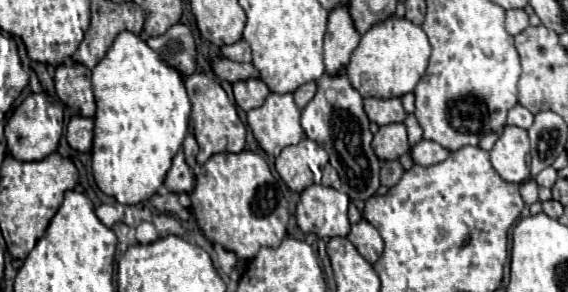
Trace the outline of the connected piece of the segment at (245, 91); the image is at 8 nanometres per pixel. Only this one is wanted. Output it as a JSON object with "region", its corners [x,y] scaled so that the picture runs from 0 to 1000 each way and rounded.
{"region":[[[433,271],[433,277],[419,277],[412,284],[412,332],[415,332],[415,353],[423,373],[430,380],[440,380],[454,360],[465,353],[468,325],[475,318],[475,305],[468,298],[468,284],[461,271]]]}

